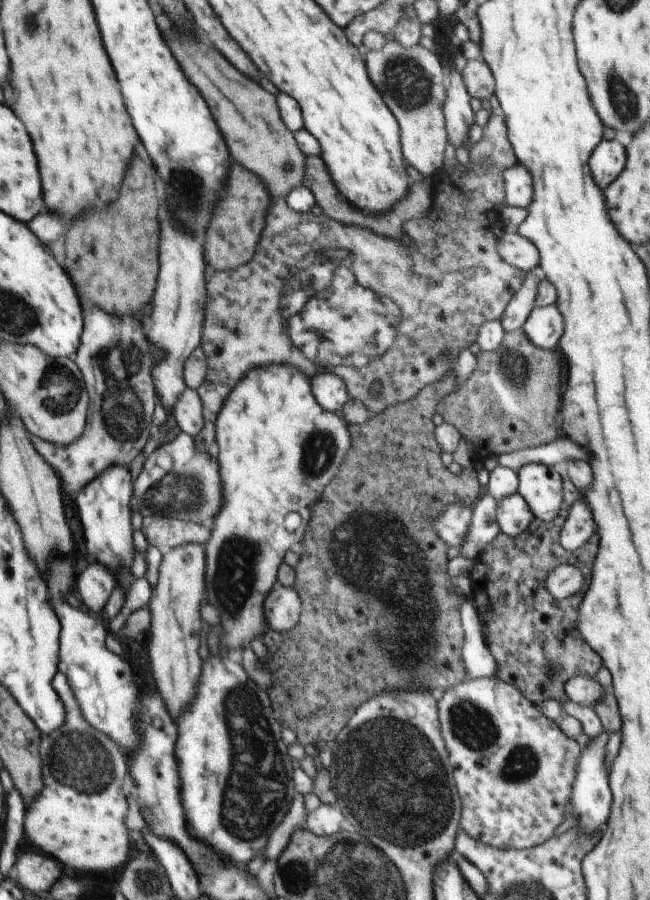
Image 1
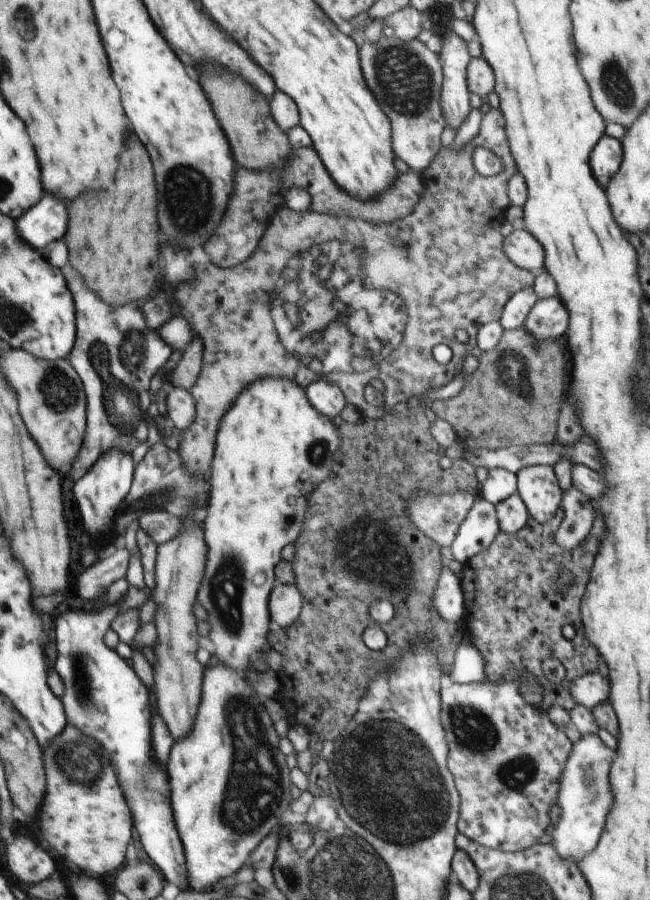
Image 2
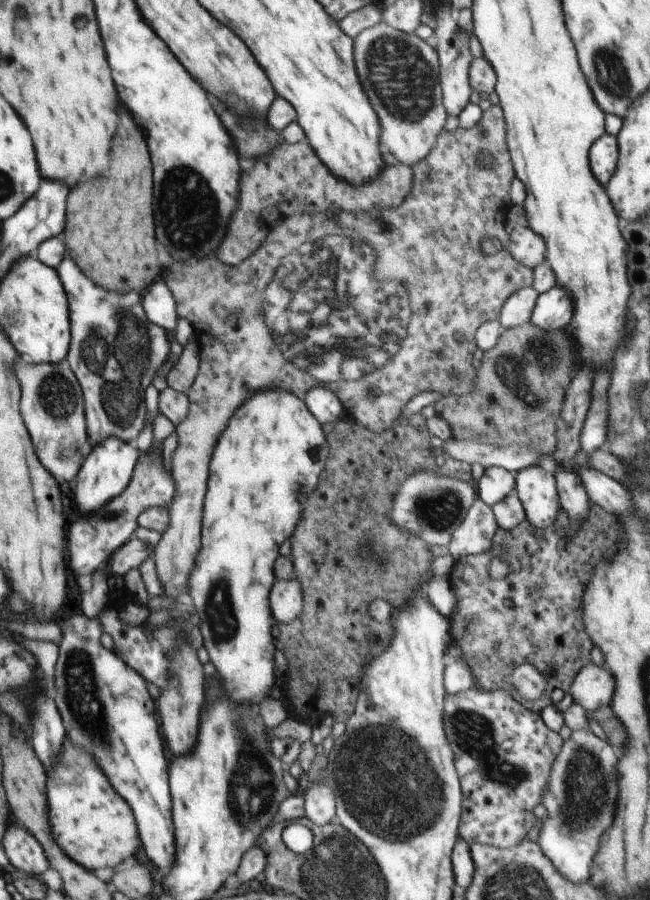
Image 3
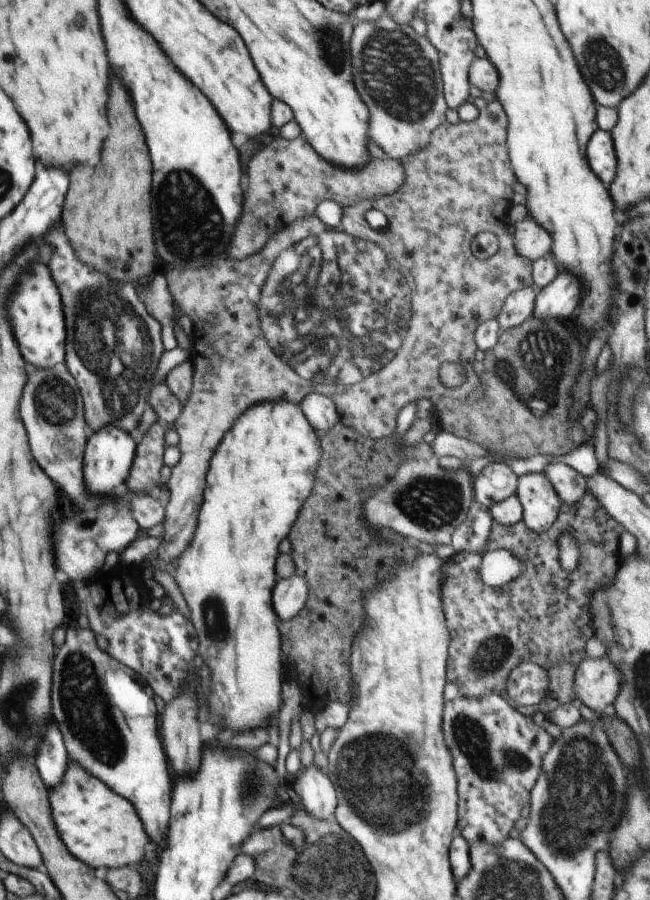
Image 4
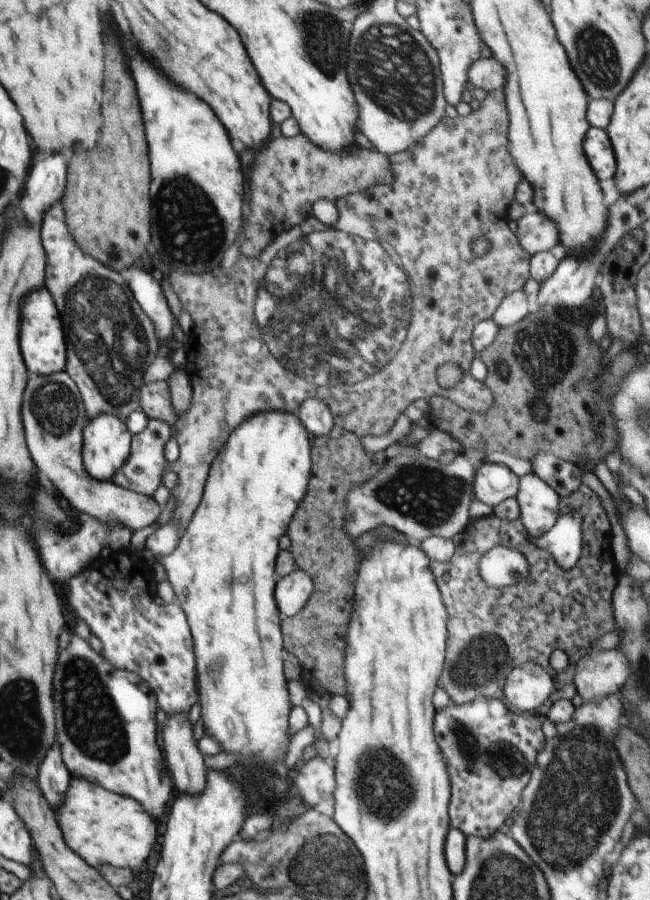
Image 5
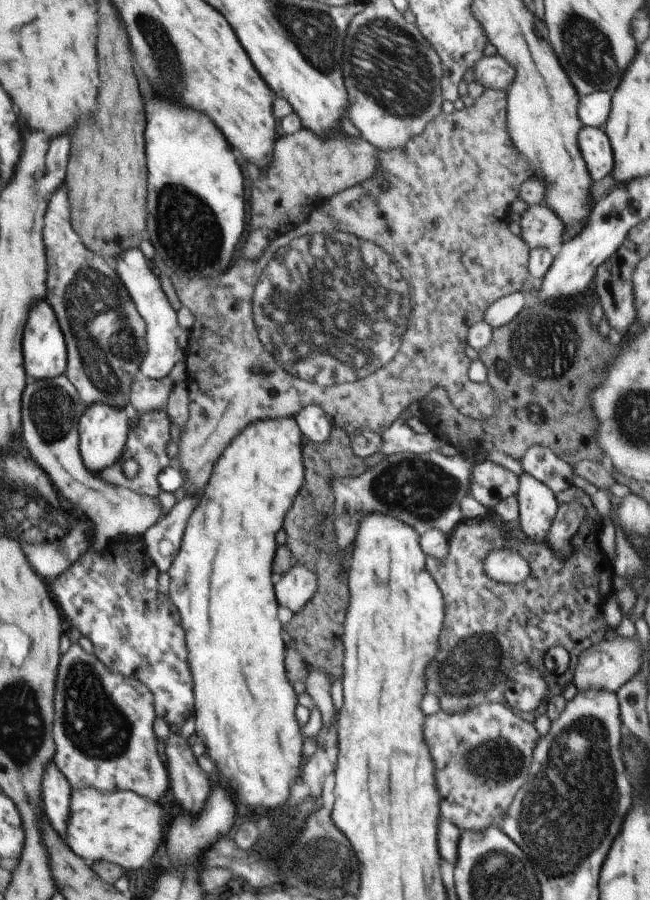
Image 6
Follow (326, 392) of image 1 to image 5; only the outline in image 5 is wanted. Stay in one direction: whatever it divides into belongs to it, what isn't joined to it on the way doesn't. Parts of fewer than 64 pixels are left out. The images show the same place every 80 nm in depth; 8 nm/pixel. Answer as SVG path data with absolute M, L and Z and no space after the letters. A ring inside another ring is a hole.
M307 398L298 407L297 414L312 437L326 436L333 429L333 414L321 398Z

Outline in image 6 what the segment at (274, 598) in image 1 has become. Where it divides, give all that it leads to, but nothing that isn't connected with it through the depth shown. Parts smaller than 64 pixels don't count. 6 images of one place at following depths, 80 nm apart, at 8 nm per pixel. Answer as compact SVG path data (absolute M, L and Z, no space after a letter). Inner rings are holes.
M294 563L276 582L275 590L279 605L298 613L317 591L317 576L308 567Z

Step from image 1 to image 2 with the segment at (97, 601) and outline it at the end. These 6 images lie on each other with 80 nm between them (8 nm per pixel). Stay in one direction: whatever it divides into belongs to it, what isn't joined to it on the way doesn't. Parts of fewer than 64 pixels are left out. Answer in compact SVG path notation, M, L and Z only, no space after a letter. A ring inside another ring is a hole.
M126 548L116 550L112 556L100 558L90 568L84 570L84 574L78 580L78 594L86 600L98 600L102 594L106 594L106 588L126 577L130 554Z

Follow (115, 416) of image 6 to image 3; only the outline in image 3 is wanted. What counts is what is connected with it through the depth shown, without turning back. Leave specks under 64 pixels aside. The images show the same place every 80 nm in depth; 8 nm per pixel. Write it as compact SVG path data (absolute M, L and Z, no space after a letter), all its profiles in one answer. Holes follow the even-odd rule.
M110 437L85 453L82 459L80 474L76 476L76 502L82 514L97 513L108 502L115 499L131 481L134 467L136 466L138 450L135 445L122 442L119 438Z

